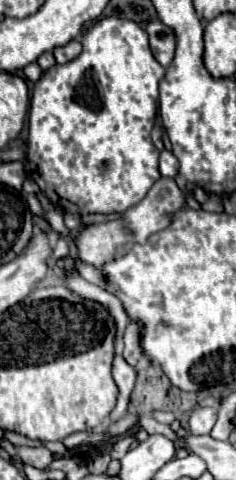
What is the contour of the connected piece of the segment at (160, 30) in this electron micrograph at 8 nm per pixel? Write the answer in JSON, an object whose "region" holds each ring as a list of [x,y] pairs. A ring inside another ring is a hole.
{"region":[[[151,21],[147,25],[147,35],[149,35],[149,43],[151,43],[151,51],[155,55],[155,59],[167,67],[173,57],[175,57],[175,33],[173,29],[169,29],[167,25],[161,25],[161,21]]]}

